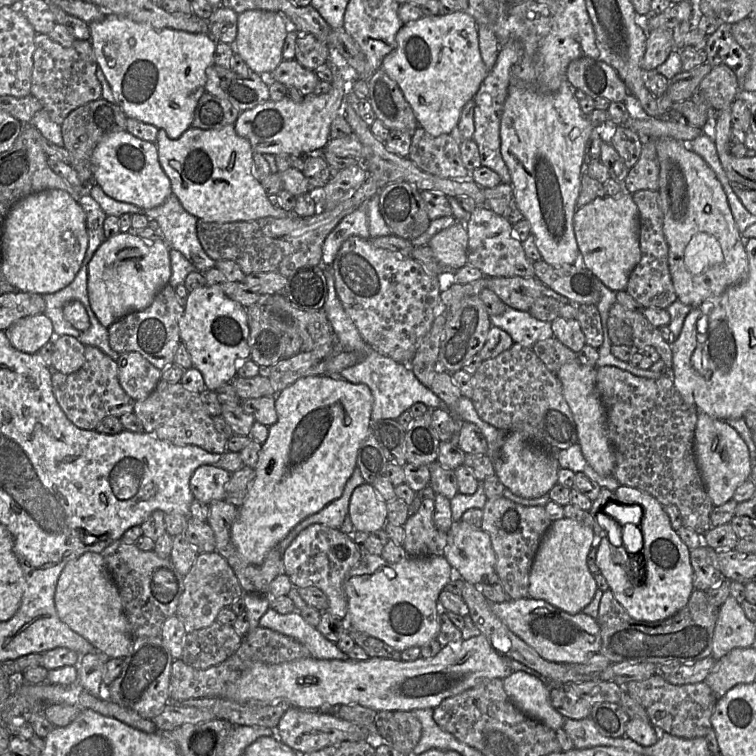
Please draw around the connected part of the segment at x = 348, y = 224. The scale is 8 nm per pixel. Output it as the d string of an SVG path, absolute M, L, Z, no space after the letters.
M366 203L346 215L328 234L322 246L322 263L331 265L341 245L351 237L369 240L369 225Z

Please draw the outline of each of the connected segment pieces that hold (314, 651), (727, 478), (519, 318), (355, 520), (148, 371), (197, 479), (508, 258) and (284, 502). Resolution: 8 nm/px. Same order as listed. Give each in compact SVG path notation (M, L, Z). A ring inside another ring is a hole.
M272 608L261 617L259 627L268 628L283 635L292 637L306 646L313 658L321 660L347 660L336 643L330 642L316 628L308 624L299 611L279 614Z
M699 413L693 441L694 456L714 506L733 499L736 488L749 479L753 460L739 433L725 421Z
M507 307L500 315L490 315L492 326L506 331L515 344L532 348L540 340L553 337L551 322L533 317L529 311L520 311Z
M365 483L353 491L348 517L356 532L380 531L388 521L387 502L372 484Z
M120 353L116 363L119 383L133 399L147 397L161 380L162 371L139 353Z
M216 465L198 467L190 479L190 489L195 500L208 505L224 500L230 476L230 472Z
M476 208L465 222L468 232L467 264L478 268L485 277L534 278L534 262L525 254L513 225L488 208Z
M315 375L305 376L297 379L294 383L278 392L275 395L275 409L277 422L269 427L267 440L262 444L259 459L254 468L255 477L248 489L248 493L241 507L238 509L238 516L232 525L231 540L240 557L248 564L260 565L267 554L286 538L290 531L307 517L316 514L332 501L340 498L345 485L357 466L357 454L363 440L370 433L371 412L373 407L373 395L366 384L351 383L339 375Z

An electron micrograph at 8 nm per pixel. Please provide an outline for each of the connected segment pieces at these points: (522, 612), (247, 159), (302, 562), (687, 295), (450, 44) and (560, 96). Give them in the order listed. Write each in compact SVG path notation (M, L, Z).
M530 597L491 603L491 610L507 628L530 646L543 659L559 664L578 664L599 653L600 626L589 615L569 614L548 602Z
M234 124L221 129L201 130L189 128L178 139L170 139L165 130L159 129L156 139L159 163L170 180L172 194L189 214L206 222L241 222L263 217L286 218L291 211L274 206L261 183L252 174L253 150L250 142L239 136Z
M314 524L302 530L282 554L284 573L294 587L315 586L327 597L327 612L339 619L348 614L343 582L348 572L361 560L365 552L348 534L340 529Z
M653 139L660 165L658 192L663 212L663 232L669 246L668 265L677 301L697 308L709 299L721 295L727 288L741 284L749 272L745 239L733 218L727 195L715 173L697 154L689 151L683 142Z
M456 12L450 15L437 15L437 16L424 16L423 18L414 21L412 23L405 24L396 35L397 47L389 55L385 57L382 62L381 69L394 80L400 87L404 94L405 99L412 107L414 114L418 120L419 126L423 128L427 133L433 136L440 136L441 134L451 134L455 128L457 128L462 109L465 104L474 98L479 91L484 79L488 74L486 65L482 59L479 48L479 36L478 36L478 24L476 20L465 12Z
M567 81L555 93L512 88L500 120L501 154L511 175L514 200L530 223L541 259L554 267L572 266L580 259L574 217L586 145L595 126L581 110L575 90Z

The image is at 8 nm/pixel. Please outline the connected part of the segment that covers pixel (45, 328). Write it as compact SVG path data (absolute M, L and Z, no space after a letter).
M44 314L23 317L5 330L10 344L19 351L36 354L54 334L51 320Z

